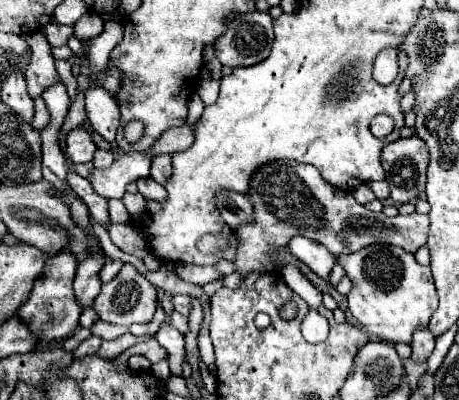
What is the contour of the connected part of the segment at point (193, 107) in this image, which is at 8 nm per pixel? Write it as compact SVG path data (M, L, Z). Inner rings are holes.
M190 99L190 103L188 103L188 117L186 117L186 123L188 123L188 125L194 125L194 123L200 119L202 111L204 111L204 103L202 103L202 99Z

